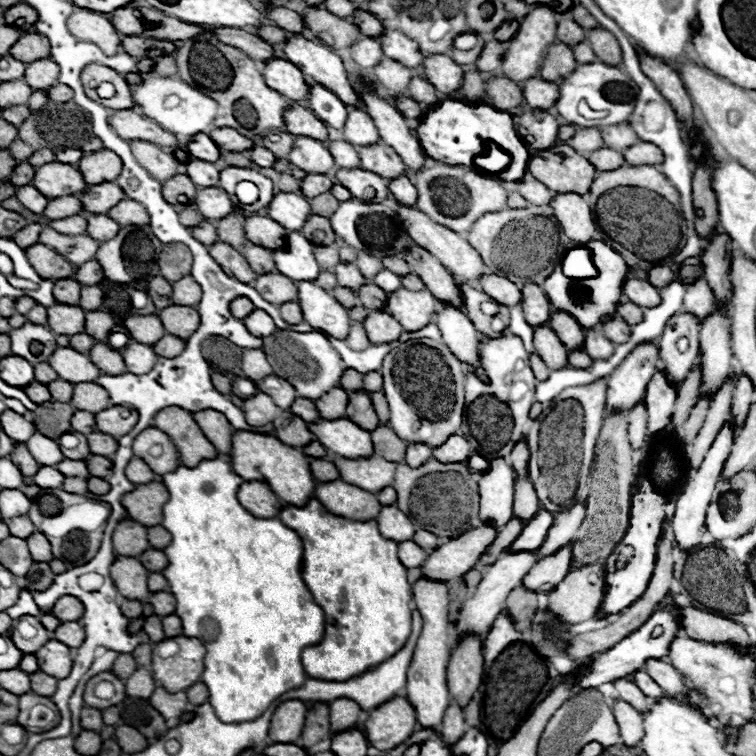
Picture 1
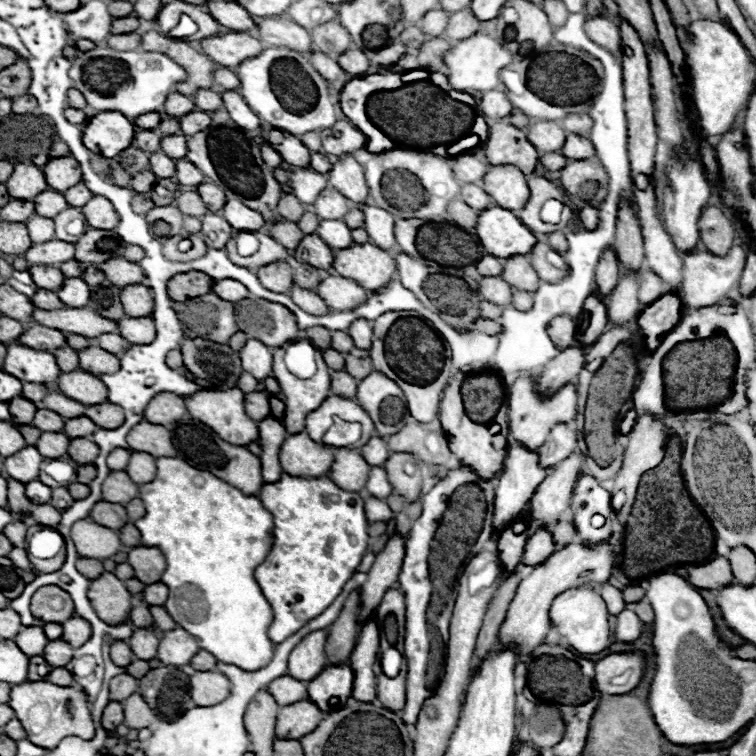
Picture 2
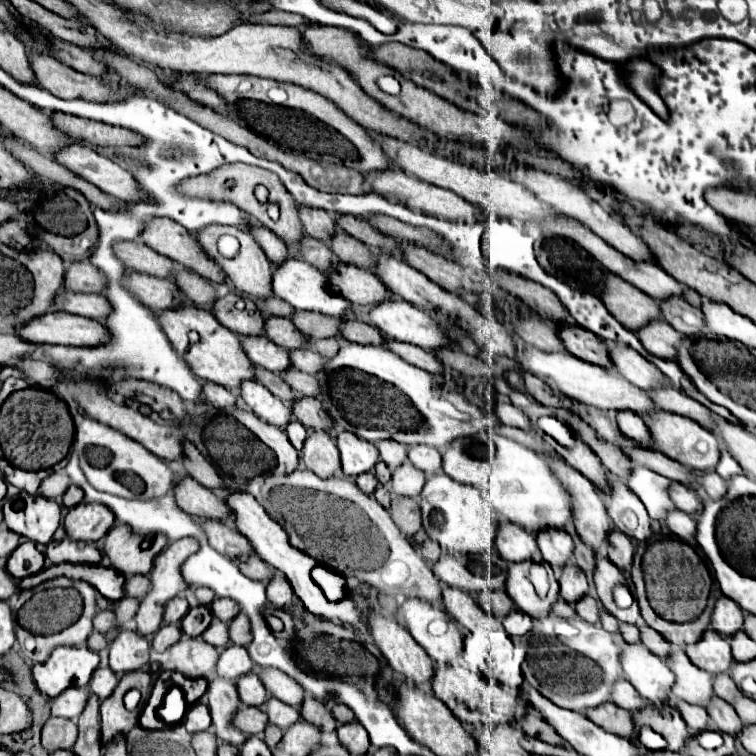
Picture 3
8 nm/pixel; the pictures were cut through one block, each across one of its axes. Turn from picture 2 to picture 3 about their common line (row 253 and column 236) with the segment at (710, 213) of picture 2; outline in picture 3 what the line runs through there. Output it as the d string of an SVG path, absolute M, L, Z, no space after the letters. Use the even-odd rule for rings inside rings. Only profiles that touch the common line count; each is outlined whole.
M240 706L238 712L232 716L232 724L244 734L260 734L264 732L268 716L260 708Z

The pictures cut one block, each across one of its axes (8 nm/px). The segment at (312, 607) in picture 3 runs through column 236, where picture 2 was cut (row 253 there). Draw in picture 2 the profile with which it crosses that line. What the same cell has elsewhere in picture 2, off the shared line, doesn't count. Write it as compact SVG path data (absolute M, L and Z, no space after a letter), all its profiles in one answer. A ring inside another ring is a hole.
M500 206L488 208L478 216L478 238L488 254L496 258L510 258L512 254L530 254L536 236L510 210Z

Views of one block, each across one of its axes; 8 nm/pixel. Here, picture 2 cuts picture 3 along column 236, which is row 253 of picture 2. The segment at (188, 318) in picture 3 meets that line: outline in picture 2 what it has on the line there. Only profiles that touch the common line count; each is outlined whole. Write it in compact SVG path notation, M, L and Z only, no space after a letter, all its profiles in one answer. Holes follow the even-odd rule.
M354 244L348 250L334 252L334 270L348 276L366 290L384 288L396 274L394 258L374 244Z

